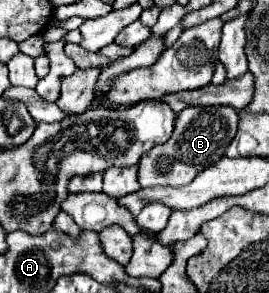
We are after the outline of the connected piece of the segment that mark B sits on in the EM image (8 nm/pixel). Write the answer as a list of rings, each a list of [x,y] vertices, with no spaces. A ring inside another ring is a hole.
[[[214,105],[214,107],[190,107],[178,113],[178,123],[174,127],[174,135],[164,143],[150,149],[140,159],[138,181],[142,187],[170,185],[182,187],[188,185],[200,171],[210,167],[214,161],[224,157],[226,147],[234,139],[238,131],[238,109],[230,105]]]

